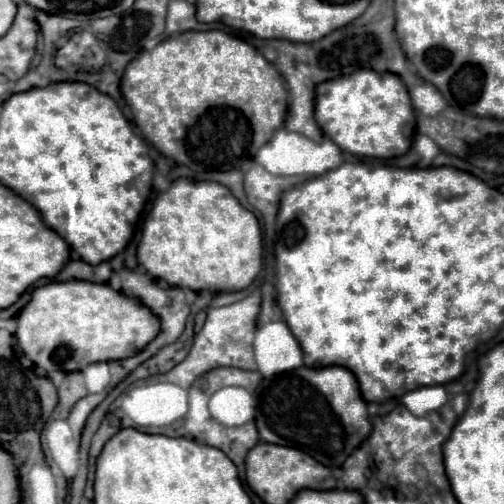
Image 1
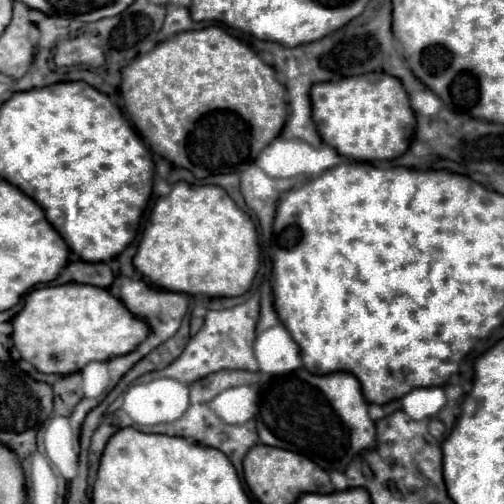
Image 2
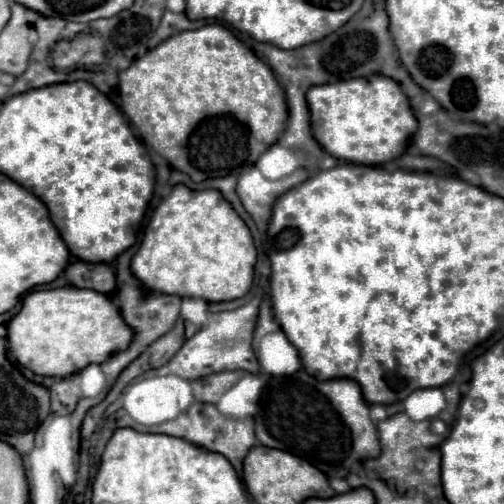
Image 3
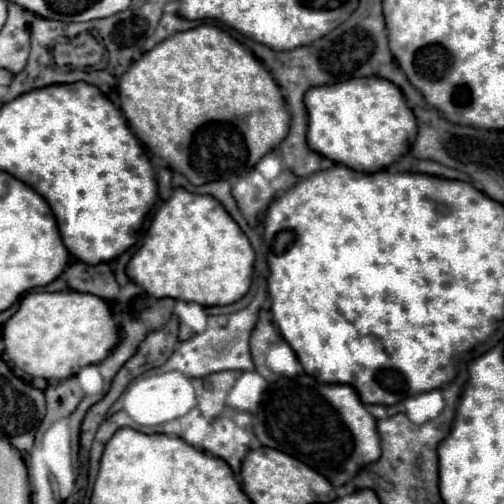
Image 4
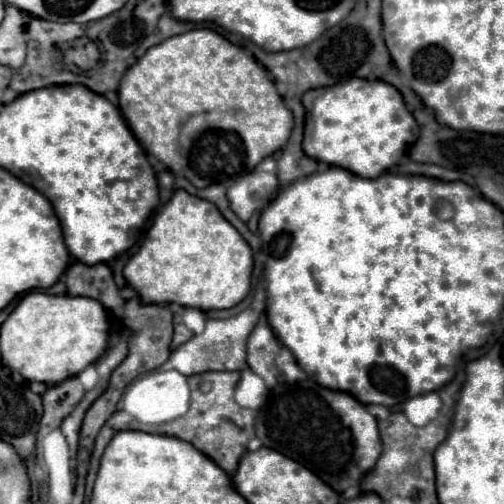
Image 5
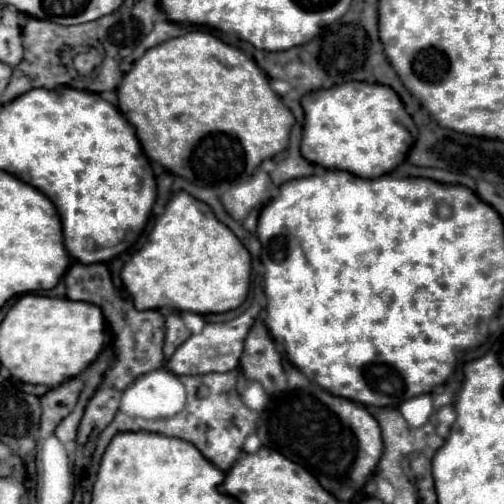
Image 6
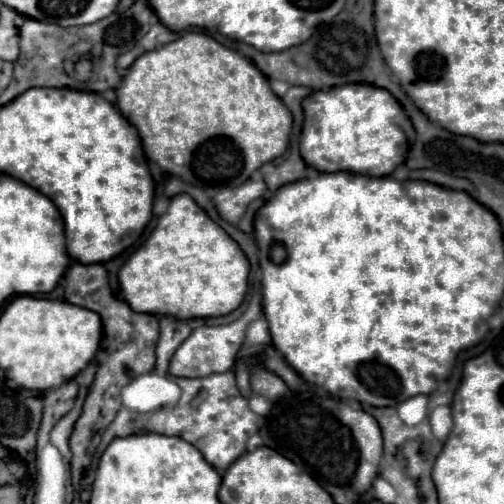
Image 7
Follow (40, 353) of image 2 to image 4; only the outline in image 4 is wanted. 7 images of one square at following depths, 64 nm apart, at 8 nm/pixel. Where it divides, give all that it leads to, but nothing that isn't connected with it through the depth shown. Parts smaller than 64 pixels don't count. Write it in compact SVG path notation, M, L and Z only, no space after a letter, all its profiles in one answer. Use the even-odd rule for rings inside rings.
M30 292L16 314L2 326L4 360L24 370L30 378L64 380L84 366L108 356L118 342L118 330L110 306L92 294L80 292Z

